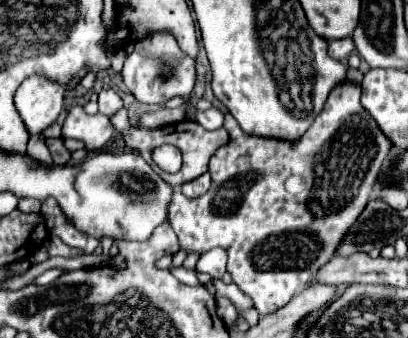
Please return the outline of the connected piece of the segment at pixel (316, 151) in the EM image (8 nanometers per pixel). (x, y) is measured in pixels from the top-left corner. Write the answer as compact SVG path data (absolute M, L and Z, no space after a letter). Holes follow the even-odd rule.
M340 83L340 87L332 89L322 113L314 119L308 133L292 145L288 145L288 141L248 137L230 113L226 113L224 127L230 141L222 145L210 161L208 171L212 175L212 187L206 195L196 199L186 199L180 189L174 189L174 197L168 207L170 225L178 235L180 249L186 251L186 255L204 255L214 247L226 249L226 271L232 275L232 281L254 299L254 307L260 315L270 315L288 305L288 301L314 277L314 273L336 255L346 233L370 201L392 143L360 105L360 87L350 83ZM294 173L306 181L304 193L290 195L286 191L284 183Z

